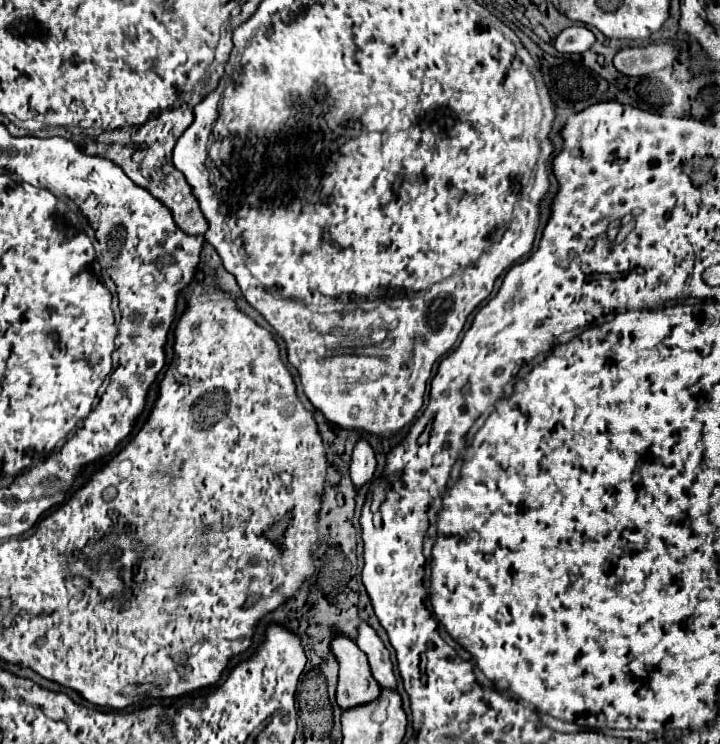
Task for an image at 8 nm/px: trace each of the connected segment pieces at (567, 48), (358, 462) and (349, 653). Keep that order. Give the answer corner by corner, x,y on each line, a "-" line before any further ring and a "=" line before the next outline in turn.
574,25
563,30
557,40
555,40
555,48
559,52
569,52
569,54
581,54
585,50
591,48
591,44
595,42
593,33
583,25
=
359,440
351,454
351,480
355,486
365,484
375,472
375,454
367,440
=
343,632
333,634
331,652
339,664
339,680
337,680
337,704
341,710
373,702
381,686
371,676
369,662
365,654
357,648
353,640
349,640

